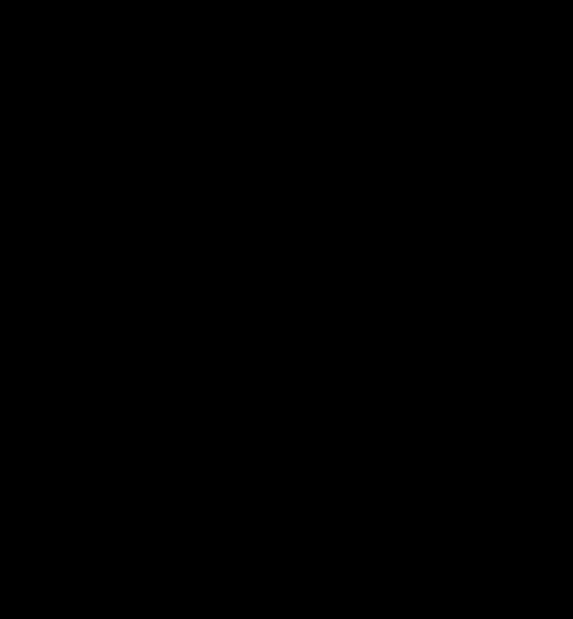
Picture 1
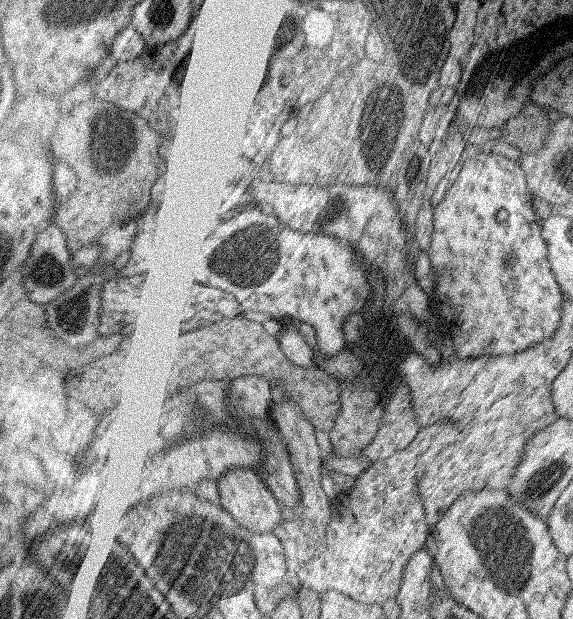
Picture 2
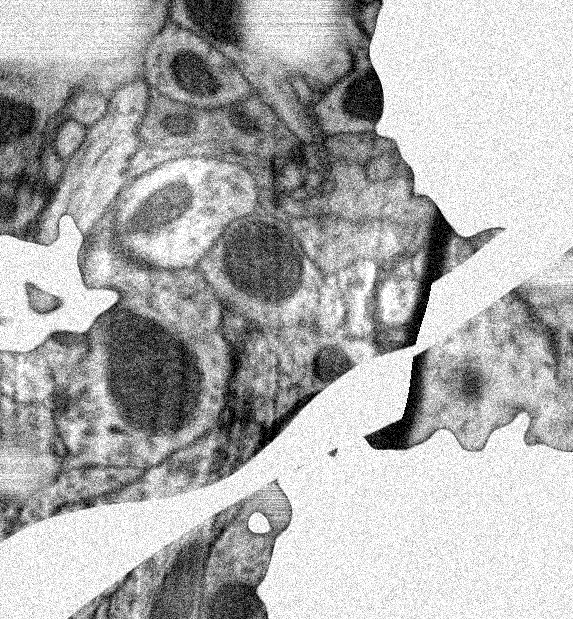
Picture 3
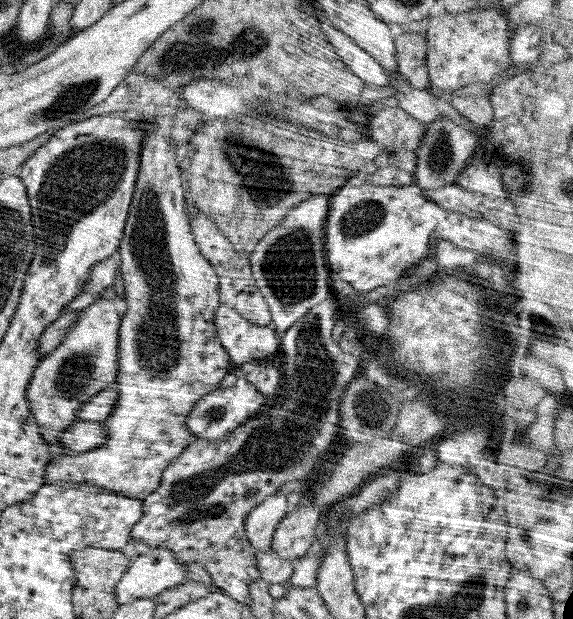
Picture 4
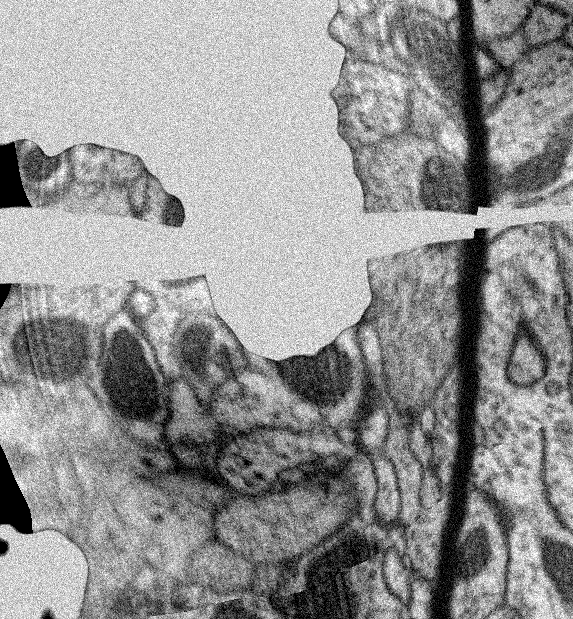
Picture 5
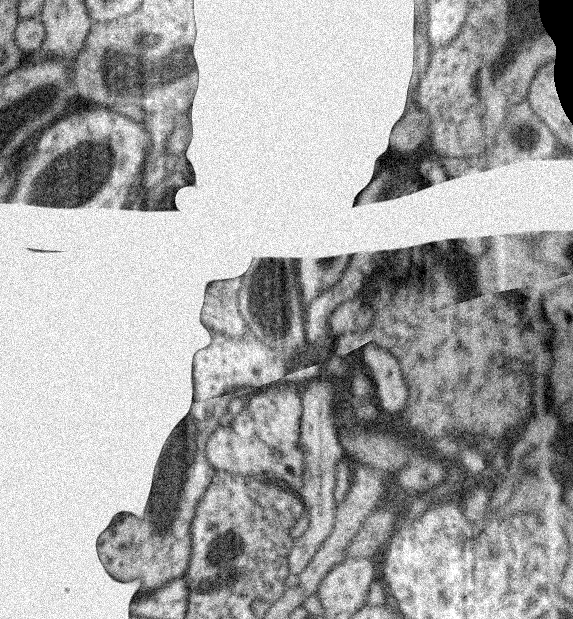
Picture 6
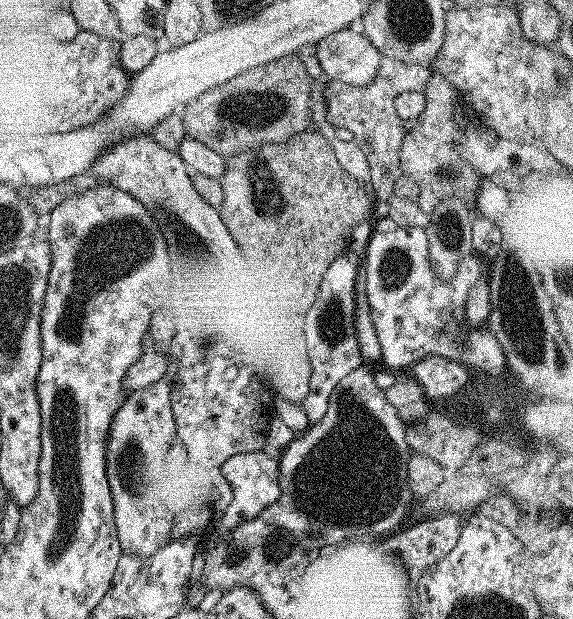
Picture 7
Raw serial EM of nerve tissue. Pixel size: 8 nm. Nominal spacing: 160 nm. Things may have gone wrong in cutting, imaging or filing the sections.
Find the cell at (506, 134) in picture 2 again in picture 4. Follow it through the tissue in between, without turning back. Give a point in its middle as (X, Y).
(6, 160)

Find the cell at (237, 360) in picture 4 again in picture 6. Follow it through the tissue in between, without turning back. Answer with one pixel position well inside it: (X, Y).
(214, 364)

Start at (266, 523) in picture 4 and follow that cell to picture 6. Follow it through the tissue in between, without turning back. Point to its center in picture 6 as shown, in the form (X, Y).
(319, 440)

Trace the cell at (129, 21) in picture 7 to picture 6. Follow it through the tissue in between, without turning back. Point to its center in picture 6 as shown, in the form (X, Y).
(66, 21)

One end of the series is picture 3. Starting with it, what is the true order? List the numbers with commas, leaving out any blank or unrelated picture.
3, 6, 4, 7, 5, 2

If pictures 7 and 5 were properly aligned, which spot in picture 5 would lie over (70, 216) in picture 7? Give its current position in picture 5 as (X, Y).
(549, 253)

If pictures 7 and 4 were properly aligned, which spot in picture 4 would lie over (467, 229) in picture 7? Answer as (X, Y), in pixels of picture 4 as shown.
(456, 189)

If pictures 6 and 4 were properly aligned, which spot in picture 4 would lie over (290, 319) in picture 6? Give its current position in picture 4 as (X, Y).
(307, 275)

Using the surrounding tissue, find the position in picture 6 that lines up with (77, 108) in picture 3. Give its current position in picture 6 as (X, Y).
(10, 50)

